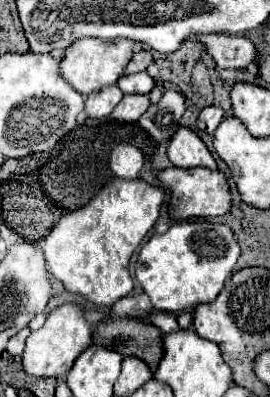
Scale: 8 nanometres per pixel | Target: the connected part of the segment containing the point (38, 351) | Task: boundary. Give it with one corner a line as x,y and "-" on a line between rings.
66,303
54,309
44,327
32,331
26,341
26,349
22,353
24,371
36,377
66,377
76,357
92,343
92,325
84,317
84,309
76,303

